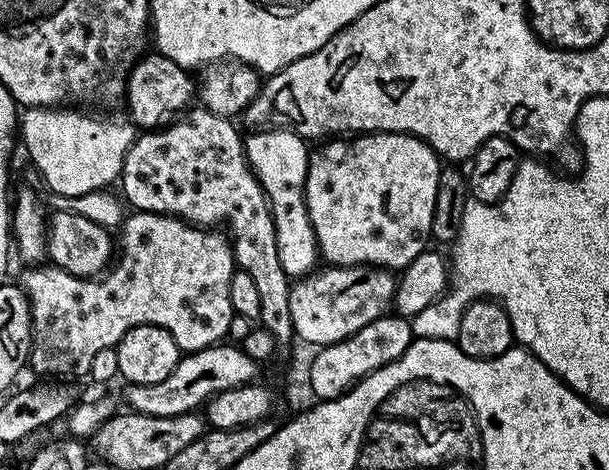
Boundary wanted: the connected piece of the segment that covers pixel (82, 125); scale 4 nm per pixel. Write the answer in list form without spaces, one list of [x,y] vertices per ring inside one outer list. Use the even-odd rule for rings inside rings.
[[[64,105],[58,109],[53,107],[29,107],[21,115],[21,143],[27,146],[27,155],[35,162],[37,170],[43,174],[47,182],[46,190],[65,197],[79,197],[85,193],[93,193],[110,188],[111,182],[118,180],[123,173],[123,162],[127,150],[137,138],[137,131],[126,118],[106,119],[103,115],[90,115],[83,109],[72,109]]]

